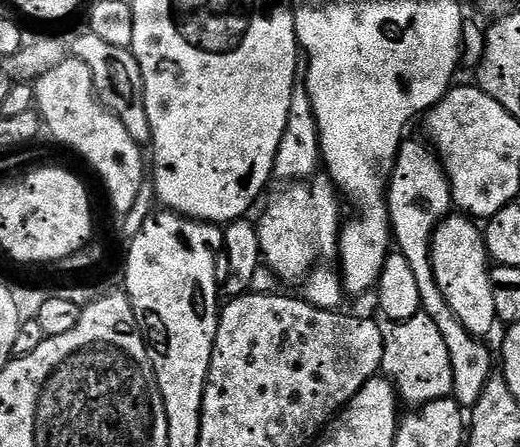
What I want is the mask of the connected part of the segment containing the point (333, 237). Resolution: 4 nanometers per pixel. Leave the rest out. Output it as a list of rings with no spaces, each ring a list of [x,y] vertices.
[[[316,175],[306,181],[288,184],[257,217],[257,228],[263,252],[261,261],[280,282],[302,282],[320,263],[339,252],[343,213],[339,210],[340,194],[331,178]]]

